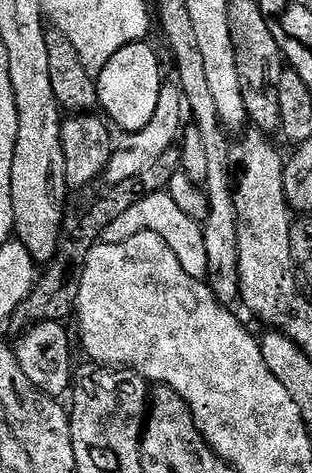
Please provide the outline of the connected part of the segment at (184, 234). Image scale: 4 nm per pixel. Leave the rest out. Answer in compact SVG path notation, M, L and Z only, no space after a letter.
M159 192L141 199L141 203L133 203L129 211L117 215L117 219L113 219L109 227L103 229L102 240L106 243L125 243L125 239L133 239L133 235L138 233L161 235L161 239L169 243L173 255L177 255L177 260L181 262L181 267L185 267L187 274L193 275L193 279L198 281L208 280L209 258L205 252L203 226L200 222L189 219L189 215L185 215L185 211L181 211L181 207L173 203L170 192Z

